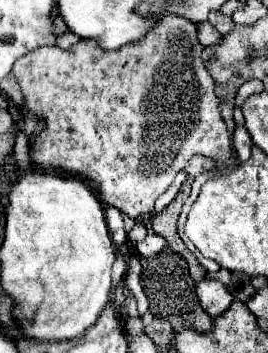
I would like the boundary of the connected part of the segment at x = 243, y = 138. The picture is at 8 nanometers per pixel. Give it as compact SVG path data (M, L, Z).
M236 126L234 134L232 134L232 144L234 144L234 150L238 154L238 158L244 162L250 158L250 150L252 150L252 138L248 134L248 130L244 126Z

